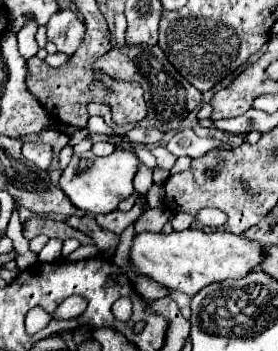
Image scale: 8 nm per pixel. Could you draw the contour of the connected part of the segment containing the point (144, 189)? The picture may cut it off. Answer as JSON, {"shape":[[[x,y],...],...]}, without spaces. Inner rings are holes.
{"shape":[[[140,163],[140,171],[136,171],[136,177],[134,177],[134,189],[138,193],[148,193],[150,187],[152,187],[152,169]]]}

